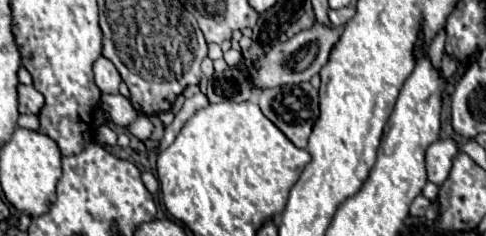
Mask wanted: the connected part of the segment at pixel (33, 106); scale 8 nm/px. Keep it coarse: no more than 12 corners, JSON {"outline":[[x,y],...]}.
{"outline":[[17,85],[19,113],[37,115],[43,95],[33,85]]}

